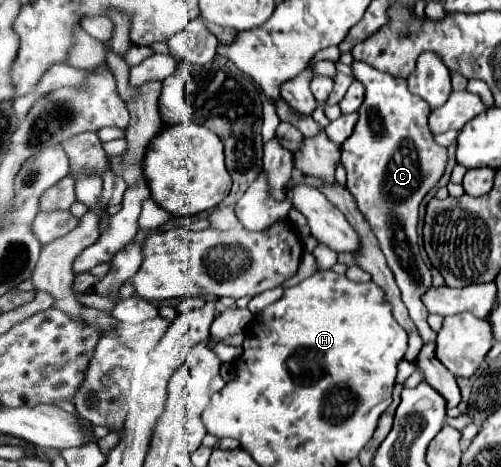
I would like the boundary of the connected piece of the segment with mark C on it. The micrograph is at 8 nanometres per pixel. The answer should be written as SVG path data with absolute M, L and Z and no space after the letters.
M353 62L351 68L355 80L365 86L365 100L359 108L359 120L351 138L341 144L347 188L379 240L379 248L395 274L403 302L423 342L431 342L435 340L435 332L427 324L429 312L421 300L427 288L431 288L431 272L419 252L417 220L419 204L445 172L447 148L433 140L427 124L431 108L407 90L407 80L379 72L365 62Z

